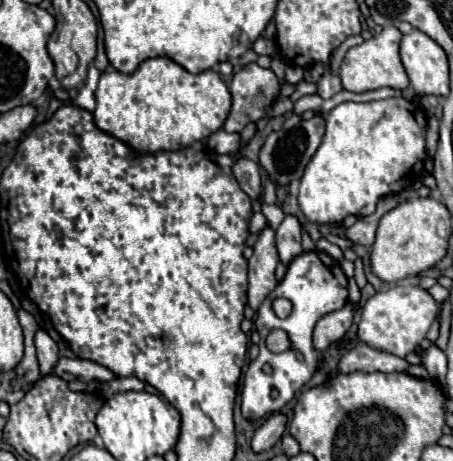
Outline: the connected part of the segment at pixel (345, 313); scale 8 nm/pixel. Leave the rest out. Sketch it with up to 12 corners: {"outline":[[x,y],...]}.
{"outline":[[352,306],[322,316],[312,338],[318,352],[352,326]]}

